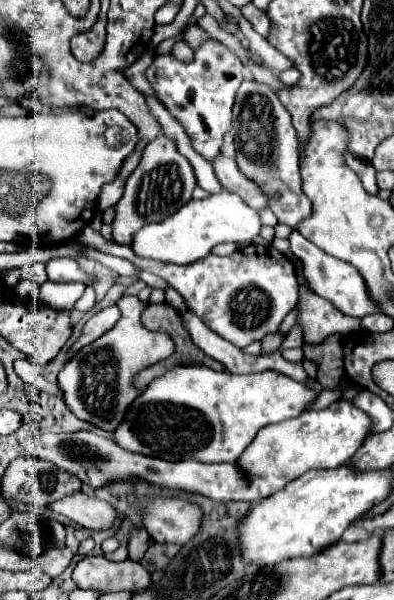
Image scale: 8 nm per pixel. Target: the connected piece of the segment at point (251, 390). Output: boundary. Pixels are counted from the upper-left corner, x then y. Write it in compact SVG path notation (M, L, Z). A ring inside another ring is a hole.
M203 364L175 366L161 378L155 378L147 386L147 390L143 390L141 396L133 400L123 422L119 422L111 434L121 448L155 458L167 458L167 460L193 458L197 462L209 462L209 464L235 462L243 454L243 450L251 444L259 428L281 420L297 418L301 412L309 408L309 404L315 398L317 394L309 390L305 384L295 382L293 378L279 374L275 370L265 370L249 376L233 376L227 370L215 372Z

